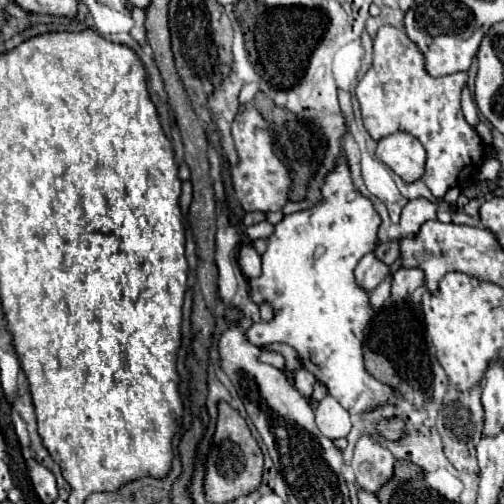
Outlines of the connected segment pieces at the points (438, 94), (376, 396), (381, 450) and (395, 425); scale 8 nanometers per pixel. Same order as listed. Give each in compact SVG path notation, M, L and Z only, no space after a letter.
M390 25L378 29L378 33L374 37L372 65L356 83L356 97L362 107L364 127L374 141L380 141L382 137L388 137L398 131L406 131L424 145L428 159L426 159L426 173L422 175L422 181L432 191L432 195L438 199L442 199L450 187L476 175L482 165L484 153L486 153L486 145L478 137L476 129L466 123L462 109L460 109L460 95L462 95L462 89L466 83L468 83L468 73L430 77L424 69L424 55L418 51L418 47L406 37L406 33L402 29L390 27Z
M342 153L336 159L334 169L328 171L328 175L324 177L324 183L320 187L322 201L318 205L286 215L278 225L274 225L274 233L268 239L268 249L262 255L262 275L258 279L250 279L252 299L258 305L262 301L268 301L274 307L274 319L266 325L252 325L246 331L246 337L256 347L264 347L270 343L292 345L300 355L302 367L314 373L314 377L328 387L328 393L336 397L350 415L356 415L362 413L372 401L386 401L392 388L376 381L364 369L362 331L366 329L374 311L368 305L368 293L356 285L352 271L366 253L376 249L380 215L376 213L372 201L354 187L346 161L346 155Z
M360 435L350 465L354 469L356 483L366 491L376 493L392 477L394 461L392 453L380 441L370 435Z
M398 419L380 421L380 433L388 439L400 439L402 437L402 423Z

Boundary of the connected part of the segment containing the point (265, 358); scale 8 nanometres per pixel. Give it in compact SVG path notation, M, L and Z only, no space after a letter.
M261 351L260 361L273 365L278 369L283 369L285 366L283 357L280 354L274 352Z

